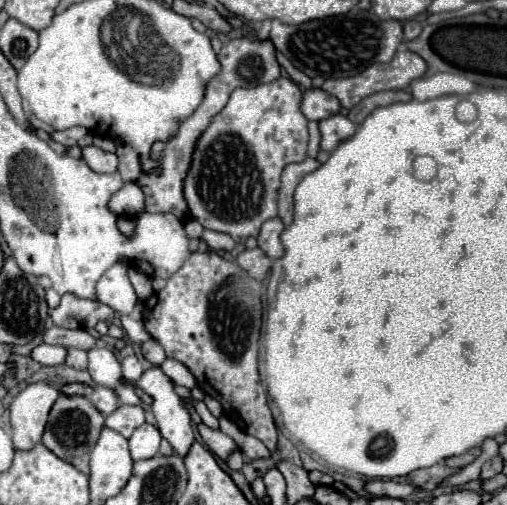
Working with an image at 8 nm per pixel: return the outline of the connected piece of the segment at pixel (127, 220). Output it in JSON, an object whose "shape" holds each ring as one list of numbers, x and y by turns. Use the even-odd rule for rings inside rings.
{"shape":[[120,216,120,218,118,218,118,230,120,230,126,238,132,238,132,236,134,236,134,230,136,230,136,220,130,218,130,216]]}

